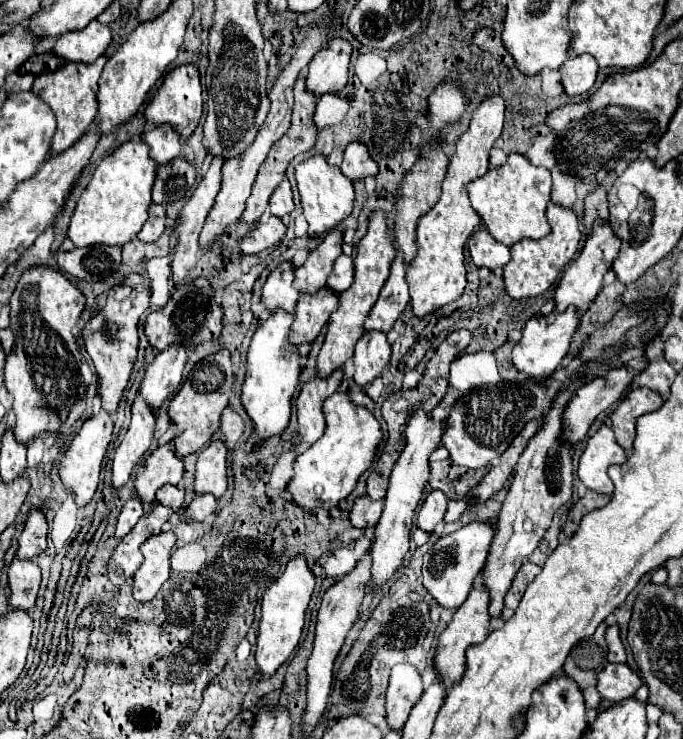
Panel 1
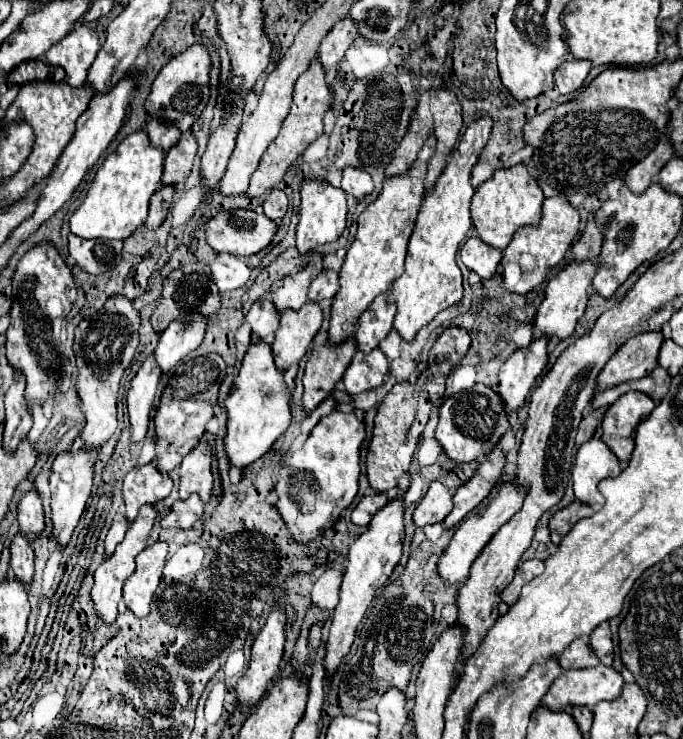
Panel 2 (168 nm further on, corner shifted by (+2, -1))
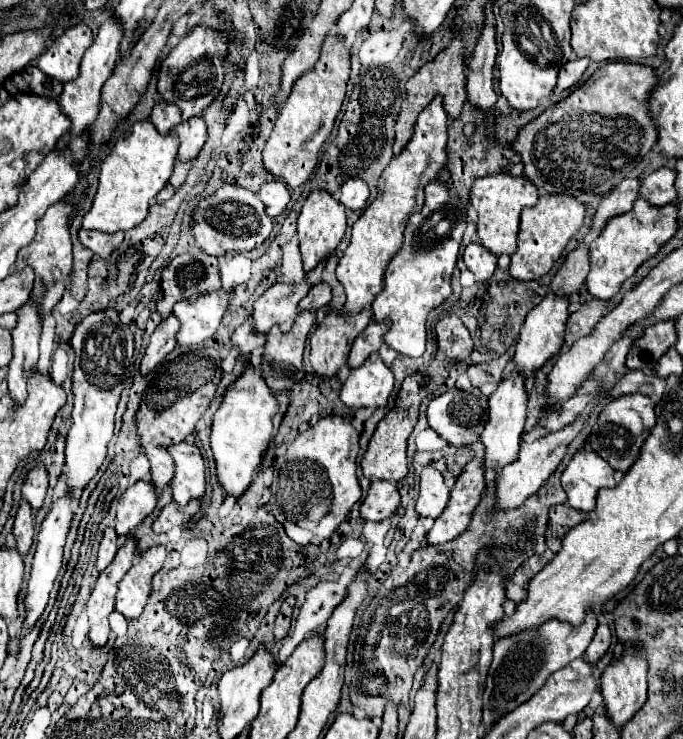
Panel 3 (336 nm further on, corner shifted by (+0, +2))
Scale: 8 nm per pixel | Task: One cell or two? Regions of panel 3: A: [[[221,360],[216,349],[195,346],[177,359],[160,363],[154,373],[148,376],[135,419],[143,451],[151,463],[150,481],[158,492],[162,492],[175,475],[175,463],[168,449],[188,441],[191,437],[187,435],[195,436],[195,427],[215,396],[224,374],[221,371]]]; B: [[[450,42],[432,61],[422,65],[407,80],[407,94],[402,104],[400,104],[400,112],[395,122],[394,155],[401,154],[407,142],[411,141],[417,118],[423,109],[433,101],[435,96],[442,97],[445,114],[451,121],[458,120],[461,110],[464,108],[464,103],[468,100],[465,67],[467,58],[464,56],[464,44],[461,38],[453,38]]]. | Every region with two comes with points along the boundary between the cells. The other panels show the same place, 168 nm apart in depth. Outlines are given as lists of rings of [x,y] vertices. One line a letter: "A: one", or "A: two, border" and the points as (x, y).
A: one
B: one

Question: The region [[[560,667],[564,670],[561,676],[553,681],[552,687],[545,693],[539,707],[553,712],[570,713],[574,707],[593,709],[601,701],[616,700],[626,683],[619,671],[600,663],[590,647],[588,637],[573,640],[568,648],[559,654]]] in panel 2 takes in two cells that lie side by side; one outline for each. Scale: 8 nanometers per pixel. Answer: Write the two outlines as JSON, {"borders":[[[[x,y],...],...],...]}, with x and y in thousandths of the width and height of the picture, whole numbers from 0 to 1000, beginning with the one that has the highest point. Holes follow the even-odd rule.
{"borders":[[[[849,862],[839,866],[832,877],[818,885],[820,903],[826,908],[835,904],[864,904],[876,901],[878,893],[868,884],[861,862]]],[[[881,897],[864,904],[835,904],[832,908],[823,909],[821,915],[810,922],[808,930],[804,930],[798,938],[789,957],[802,958],[810,963],[830,965],[835,965],[840,957],[868,959],[880,949],[902,947],[915,926],[906,908]]]]}

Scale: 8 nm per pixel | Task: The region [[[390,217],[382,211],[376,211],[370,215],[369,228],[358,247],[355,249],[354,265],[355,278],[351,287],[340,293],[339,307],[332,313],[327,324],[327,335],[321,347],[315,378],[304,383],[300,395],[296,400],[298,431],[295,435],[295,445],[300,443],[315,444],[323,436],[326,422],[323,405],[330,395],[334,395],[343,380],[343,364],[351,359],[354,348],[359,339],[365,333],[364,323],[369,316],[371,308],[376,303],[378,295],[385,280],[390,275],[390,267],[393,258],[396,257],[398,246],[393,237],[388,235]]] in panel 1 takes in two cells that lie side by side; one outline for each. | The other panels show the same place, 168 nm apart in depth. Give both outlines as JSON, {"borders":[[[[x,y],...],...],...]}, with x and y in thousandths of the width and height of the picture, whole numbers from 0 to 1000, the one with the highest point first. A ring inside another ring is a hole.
{"borders":[[[[551,286],[542,291],[537,317],[520,337],[517,384],[498,396],[496,415],[486,424],[479,438],[479,453],[476,453],[476,461],[464,483],[461,510],[466,513],[479,513],[492,499],[502,498],[502,493],[517,483],[520,467],[536,448],[533,437],[553,405],[564,379],[571,372],[572,356],[583,338],[575,321],[568,318],[570,304],[571,294],[559,286]]],[[[492,499],[479,513],[458,512],[445,518],[433,541],[436,583],[432,602],[461,601],[473,590],[477,571],[473,548],[483,535],[489,535],[502,514],[504,499]]]]}

